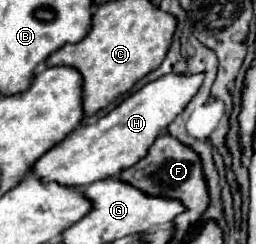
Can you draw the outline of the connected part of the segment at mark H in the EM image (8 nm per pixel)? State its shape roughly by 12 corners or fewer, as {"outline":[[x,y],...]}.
{"outline":[[166,74],[36,160],[84,188],[144,158],[198,92]]}

